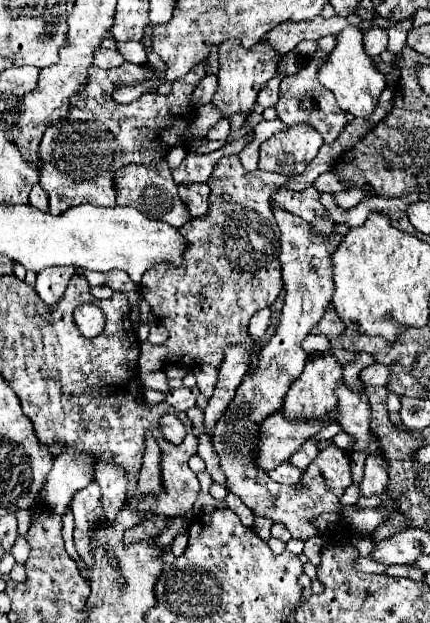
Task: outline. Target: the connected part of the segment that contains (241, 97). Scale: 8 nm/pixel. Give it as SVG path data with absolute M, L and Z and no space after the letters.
M224 41L222 45L218 45L220 71L218 71L218 89L214 93L212 103L222 109L224 117L230 117L232 113L238 113L238 111L250 113L256 103L258 91L278 71L278 59L280 59L278 53L270 49L270 41L260 41L252 49L244 49L240 41Z

